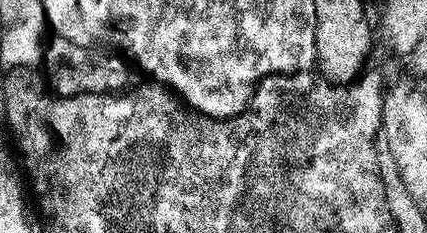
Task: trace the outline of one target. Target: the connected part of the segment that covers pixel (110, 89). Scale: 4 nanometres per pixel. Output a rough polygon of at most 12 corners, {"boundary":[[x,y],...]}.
{"boundary":[[70,40],[47,48],[47,80],[59,96],[112,96],[139,72]]}

